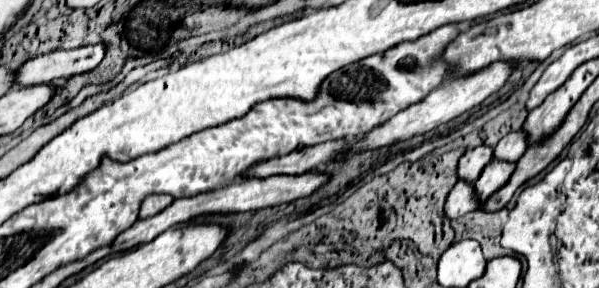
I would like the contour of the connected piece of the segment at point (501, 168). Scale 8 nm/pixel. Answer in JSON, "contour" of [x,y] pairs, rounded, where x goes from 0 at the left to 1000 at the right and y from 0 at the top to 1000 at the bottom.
{"contour":[[[820,559],[820,573],[813,573],[813,587],[806,587],[800,628],[793,628],[793,677],[800,684],[800,705],[810,705],[813,684],[820,684],[826,663],[833,663],[833,649],[840,649],[850,628],[856,594],[860,594],[856,566]]]}

